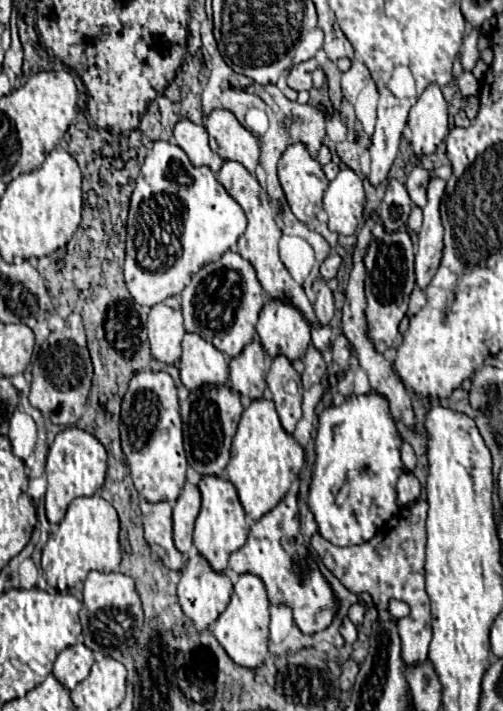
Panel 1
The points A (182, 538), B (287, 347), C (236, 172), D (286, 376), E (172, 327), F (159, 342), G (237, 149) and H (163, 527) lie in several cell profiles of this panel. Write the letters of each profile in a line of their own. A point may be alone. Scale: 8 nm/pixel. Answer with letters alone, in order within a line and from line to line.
A
B
C
D
E F
G
H

